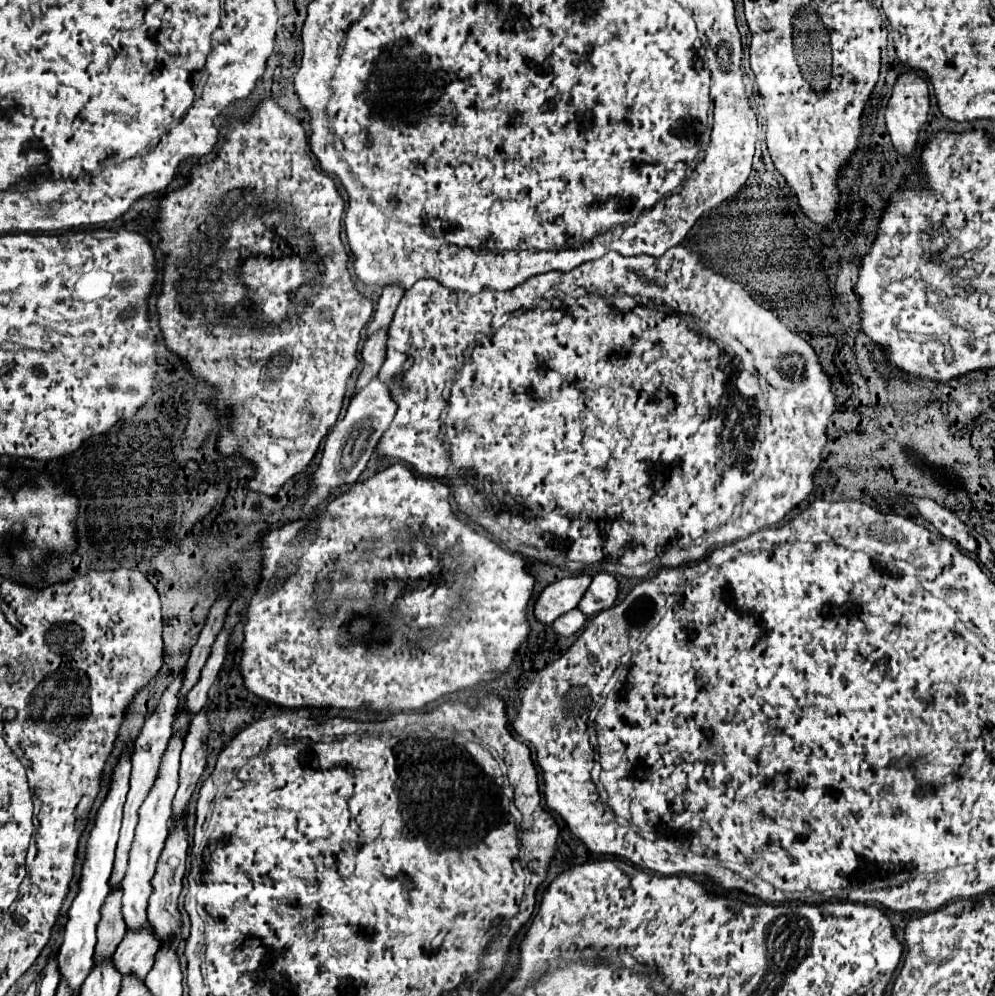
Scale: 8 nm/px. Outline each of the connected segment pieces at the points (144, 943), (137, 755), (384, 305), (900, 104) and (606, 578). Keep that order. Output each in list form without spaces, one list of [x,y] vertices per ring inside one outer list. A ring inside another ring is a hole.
[[[144,925],[140,933],[124,933],[124,941],[120,941],[114,953],[116,969],[122,975],[136,975],[144,979],[154,963],[158,947],[160,943],[156,941],[156,935],[152,933],[150,925]]]
[[[184,669],[178,673],[178,677],[166,687],[166,691],[162,693],[154,713],[146,719],[140,737],[136,739],[136,749],[132,755],[132,775],[130,775],[130,791],[128,791],[128,799],[124,805],[124,817],[122,817],[122,829],[120,829],[120,839],[118,839],[118,849],[116,849],[116,861],[114,861],[114,871],[110,877],[110,885],[112,889],[120,887],[122,877],[126,873],[126,863],[128,863],[128,851],[132,845],[132,837],[134,837],[134,827],[138,823],[138,807],[140,803],[146,799],[146,793],[150,791],[156,771],[158,771],[158,763],[160,763],[160,755],[166,749],[166,743],[172,735],[172,717],[176,717],[176,703],[180,701],[180,697],[176,697],[176,693],[180,693],[180,677],[184,677]]]
[[[392,285],[392,287],[384,287],[382,297],[378,299],[378,307],[376,307],[374,319],[372,319],[372,323],[368,325],[368,329],[366,329],[366,337],[372,337],[374,333],[378,333],[380,329],[386,329],[386,327],[392,323],[396,305],[400,303],[402,295],[404,295],[404,291],[398,289],[396,285]]]
[[[900,75],[886,107],[886,125],[894,149],[900,155],[912,155],[918,147],[918,135],[928,119],[928,85],[916,75]]]
[[[598,573],[594,575],[588,591],[584,593],[584,597],[578,603],[578,609],[586,615],[586,617],[594,617],[596,613],[612,607],[614,599],[616,599],[616,579],[610,573]]]

